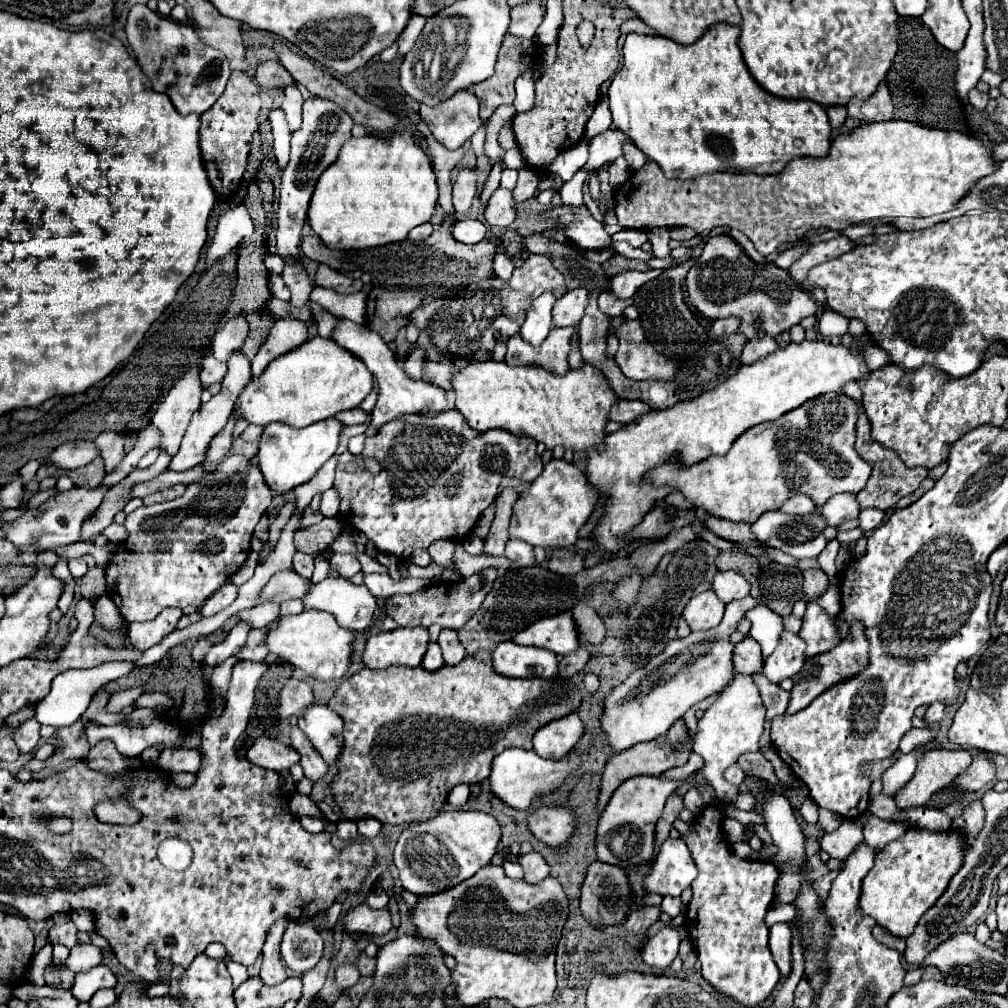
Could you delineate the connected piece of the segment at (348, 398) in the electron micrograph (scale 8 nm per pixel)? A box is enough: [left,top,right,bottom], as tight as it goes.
[233,334,373,428]

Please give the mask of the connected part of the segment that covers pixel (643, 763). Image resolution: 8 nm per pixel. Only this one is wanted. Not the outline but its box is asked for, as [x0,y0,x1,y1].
[597,720,691,810]

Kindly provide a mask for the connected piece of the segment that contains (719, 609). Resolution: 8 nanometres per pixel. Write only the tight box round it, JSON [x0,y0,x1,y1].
[683,590,725,630]

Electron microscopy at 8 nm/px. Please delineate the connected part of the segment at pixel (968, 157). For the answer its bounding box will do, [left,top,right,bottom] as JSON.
[615,120,995,256]

